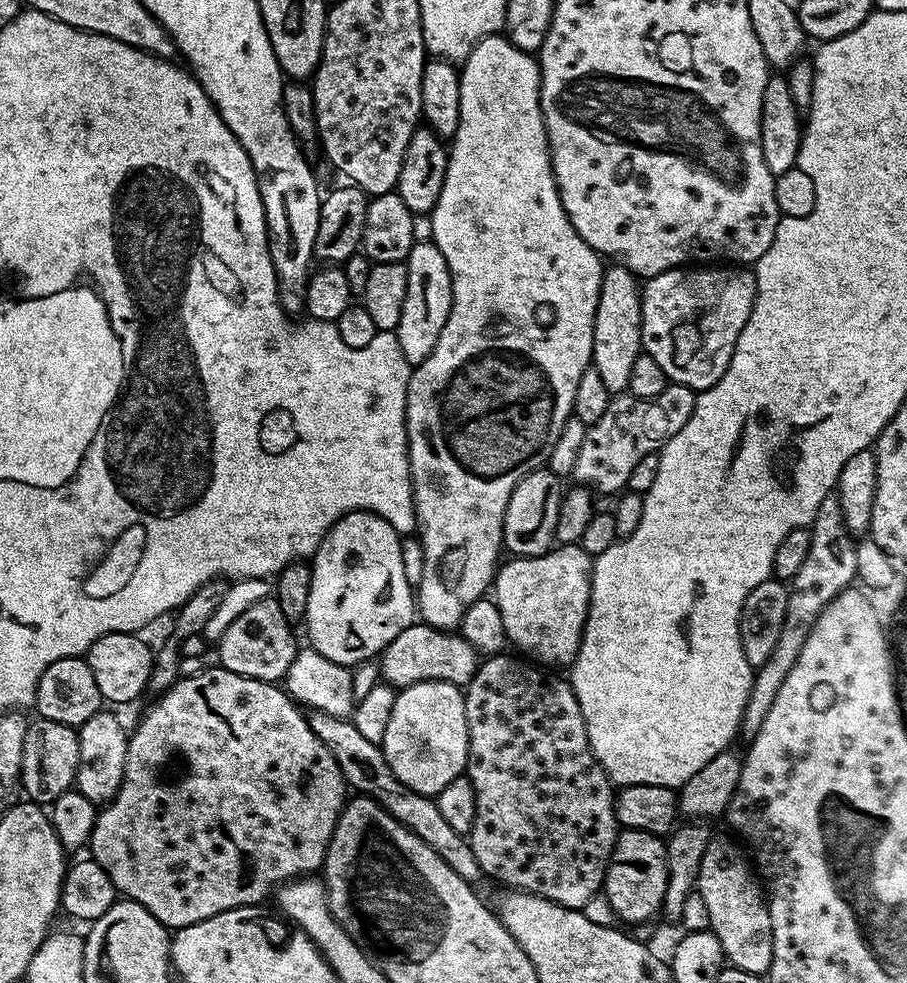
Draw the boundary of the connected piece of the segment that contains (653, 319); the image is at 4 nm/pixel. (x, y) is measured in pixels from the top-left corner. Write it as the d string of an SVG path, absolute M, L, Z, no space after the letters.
M681 266L671 268L662 274L651 277L643 285L640 293L640 309L642 310L642 338L640 339L643 351L650 354L650 358L654 358L654 362L658 362L658 366L662 366L662 370L666 370L669 381L673 384L685 384L687 388L693 390L703 390L714 386L714 382L718 382L718 378L722 378L722 374L726 370L726 366L730 366L730 358L734 354L734 346L738 342L738 334L742 334L742 326L746 326L746 322L752 313L752 307L756 301L756 274L751 267L748 266Z

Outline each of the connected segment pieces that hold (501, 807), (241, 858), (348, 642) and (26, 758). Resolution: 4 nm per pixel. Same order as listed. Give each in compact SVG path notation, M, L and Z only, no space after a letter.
M497 654L487 657L477 668L474 678L463 689L464 705L466 706L466 726L468 727L468 767L466 775L474 786L474 826L470 833L470 843L474 850L474 858L478 858L478 866L484 871L489 881L497 880L508 890L529 892L535 896L546 898L550 902L558 902L558 906L584 909L586 902L594 898L604 887L604 875L608 869L608 860L616 845L618 823L615 814L617 793L609 776L592 752L590 738L586 734L586 722L582 718L582 706L578 706L578 698L574 694L571 683L521 658L519 655Z
M219 666L208 668L197 676L186 676L159 693L153 699L156 701L145 710L144 717L137 722L136 729L131 729L120 789L116 797L97 811L90 841L91 859L98 861L102 870L110 874L110 882L114 882L117 893L150 910L150 914L154 914L154 918L169 930L214 918L214 914L222 914L226 910L263 905L263 900L268 895L269 899L281 884L319 873L324 867L324 856L328 853L340 811L346 803L344 776L338 770L338 762L334 762L334 754L322 746L314 730L310 730L307 715L283 687L266 680L246 678Z
M349 512L324 535L320 549L311 561L308 601L303 623L308 624L307 643L322 658L345 666L379 657L384 647L414 622L414 588L407 584L402 567L402 536L375 512Z
M33 719L26 730L26 742L22 742L22 770L20 786L23 795L33 804L50 806L62 793L69 791L76 783L78 758L77 729L62 722Z

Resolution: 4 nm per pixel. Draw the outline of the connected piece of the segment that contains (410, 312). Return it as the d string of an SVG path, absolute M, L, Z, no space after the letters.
M416 242L407 256L406 263L406 302L402 306L402 318L395 333L406 362L415 366L421 364L434 350L438 334L442 334L442 326L446 326L446 318L452 305L452 275L446 266L446 258L442 258L442 250L438 250L438 246L431 242Z

